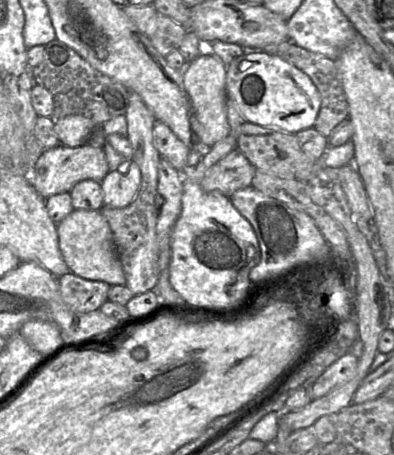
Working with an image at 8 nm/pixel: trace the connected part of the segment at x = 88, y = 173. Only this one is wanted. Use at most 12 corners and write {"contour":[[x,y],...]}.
{"contour":[[59,144],[30,171],[47,199],[77,183],[100,183],[109,171],[104,148]]}

